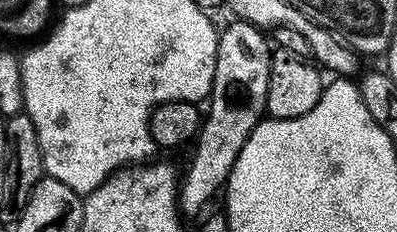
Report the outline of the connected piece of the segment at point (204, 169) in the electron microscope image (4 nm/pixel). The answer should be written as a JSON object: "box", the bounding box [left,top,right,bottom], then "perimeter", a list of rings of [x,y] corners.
{"box":[179,20,272,215],"perimeter":[[[231,20],[227,27],[222,27],[209,95],[211,111],[206,111],[193,142],[195,151],[191,154],[191,163],[187,171],[182,171],[179,183],[179,209],[184,215],[197,213],[218,190],[220,193],[226,187],[233,164],[241,148],[245,148],[245,140],[249,140],[253,128],[257,128],[267,114],[272,53],[268,35],[253,23]]]}

